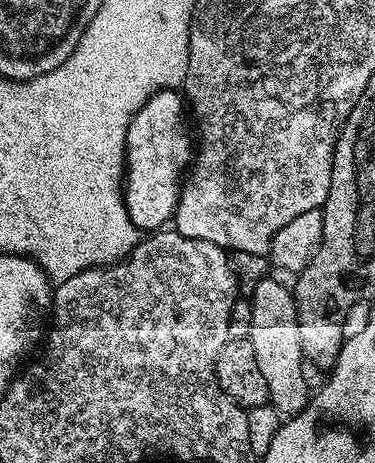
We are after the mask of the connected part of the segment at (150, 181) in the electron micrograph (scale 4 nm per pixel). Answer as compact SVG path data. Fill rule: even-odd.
M163 90L152 93L148 102L144 102L144 106L140 106L140 110L134 115L128 126L124 195L128 214L139 230L158 230L171 223L178 205L178 189L192 160L192 136L191 133L190 136L186 133L186 124L188 128L188 120L184 115L183 97L177 91Z

